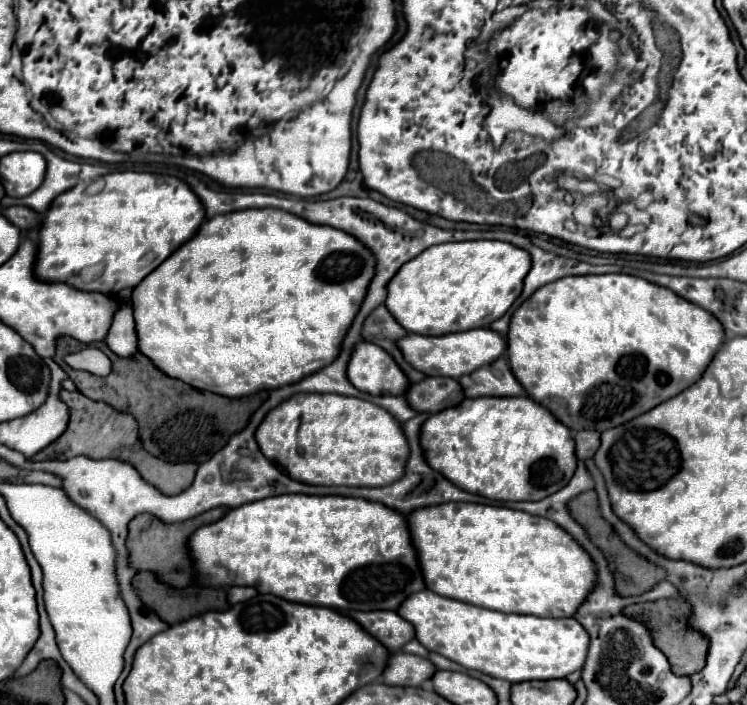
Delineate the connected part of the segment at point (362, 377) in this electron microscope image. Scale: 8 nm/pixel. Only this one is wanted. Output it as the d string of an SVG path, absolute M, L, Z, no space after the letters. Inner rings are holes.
M359 341L347 365L349 383L369 395L403 395L409 381L381 347Z

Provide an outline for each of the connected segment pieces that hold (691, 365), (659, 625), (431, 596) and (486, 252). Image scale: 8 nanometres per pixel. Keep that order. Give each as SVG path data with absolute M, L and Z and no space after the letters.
M617 273L583 275L583 277L563 277L559 281L543 285L527 301L521 303L521 307L511 317L511 325L509 325L509 333L507 333L507 357L511 361L511 369L513 369L515 377L519 377L519 383L523 383L523 389L527 391L527 395L533 401L537 401L539 405L547 407L565 427L569 427L571 431L593 429L593 431L601 433L601 431L625 425L627 421L651 411L659 403L679 395L683 389L687 389L691 383L695 383L723 341L725 341L723 325L719 325L719 321L715 317L711 317L711 313L701 309L699 305L691 305L687 299L671 293L671 289L647 283L645 279L631 277L631 275L617 275Z
M661 599L661 601L653 601L653 603L637 603L637 605L625 607L623 615L639 621L641 625L647 625L651 639L655 641L655 647L669 659L671 671L675 675L691 675L691 673L697 673L703 669L709 641L701 633L687 627L687 619L691 615L691 607L687 601Z
M429 589L407 597L397 613L415 625L415 639L427 651L435 651L467 669L511 683L567 677L583 667L589 647L589 635L575 619L491 611L441 597Z
M505 241L433 245L419 253L419 257L407 261L395 277L391 277L385 307L405 331L419 335L447 335L489 327L503 317L521 295L527 269L531 269L529 253Z

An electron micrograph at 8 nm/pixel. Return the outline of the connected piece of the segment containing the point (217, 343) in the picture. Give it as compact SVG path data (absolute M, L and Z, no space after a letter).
M269 207L247 209L207 219L187 243L183 243L171 257L167 257L167 261L163 261L155 269L155 273L149 273L133 289L133 307L135 307L133 317L135 317L135 331L139 333L139 353L149 357L151 363L169 377L181 379L187 385L193 385L203 391L213 391L225 397L245 397L255 393L255 389L257 391L275 389L281 385L301 381L303 377L323 369L323 365L329 365L335 359L335 353L339 353L341 339L345 337L347 329L351 327L359 311L359 305L367 293L367 285L373 273L375 273L373 253L367 247L363 247L363 243L359 243L353 235L347 235L345 231L327 225L313 225L281 209L269 209Z

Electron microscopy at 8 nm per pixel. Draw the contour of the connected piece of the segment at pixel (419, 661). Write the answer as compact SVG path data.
M393 653L391 663L387 661L387 669L383 671L383 683L401 685L401 687L421 687L435 673L435 667L429 659L409 655L409 653Z

